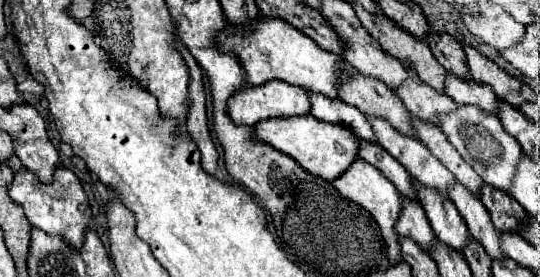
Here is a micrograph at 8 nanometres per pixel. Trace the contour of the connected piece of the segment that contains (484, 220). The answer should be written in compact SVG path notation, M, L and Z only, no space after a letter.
M455 182L455 186L449 186L447 194L455 202L459 214L465 218L471 236L485 246L491 258L503 258L505 254L499 246L497 230L495 226L491 226L491 218L487 214L487 208L481 204L481 200L475 194L471 194L471 190L467 190L461 182Z

